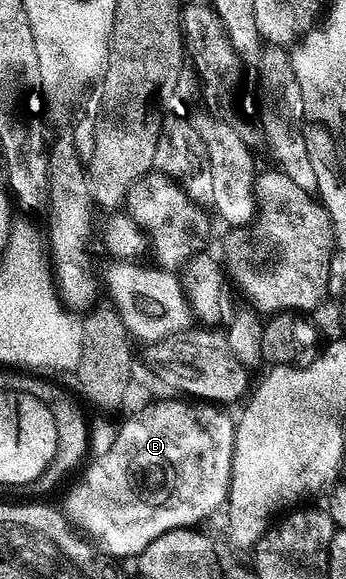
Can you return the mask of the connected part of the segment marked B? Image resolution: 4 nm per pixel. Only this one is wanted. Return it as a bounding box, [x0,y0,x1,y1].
[62,398,236,557]

